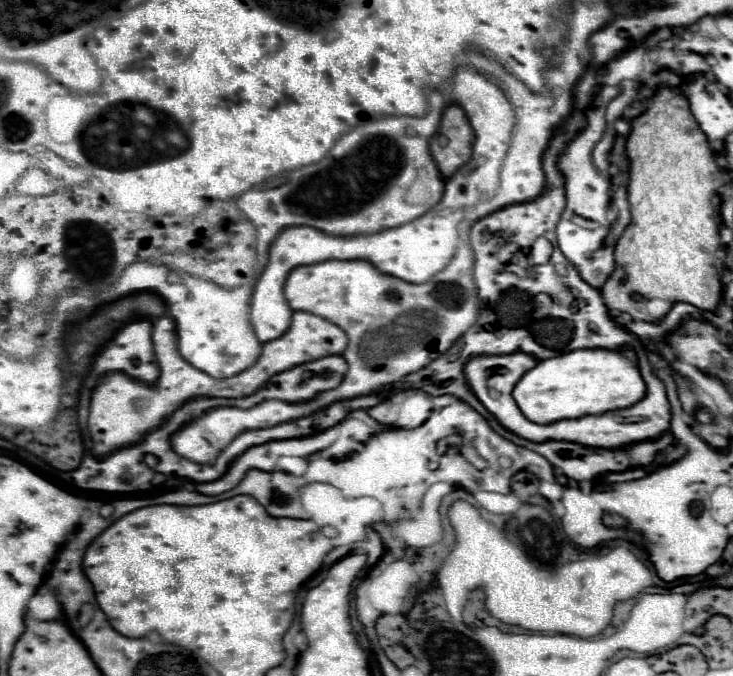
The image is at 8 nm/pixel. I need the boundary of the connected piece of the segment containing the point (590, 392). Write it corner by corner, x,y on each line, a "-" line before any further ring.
573,350
557,358
537,362
523,374
511,394
525,418
535,424
551,424
565,418
581,418
585,414
603,414
619,408
629,408
645,396
645,382
641,382
641,374
637,374
637,362
633,362
633,354
629,354
629,350
621,350
621,354
613,350

